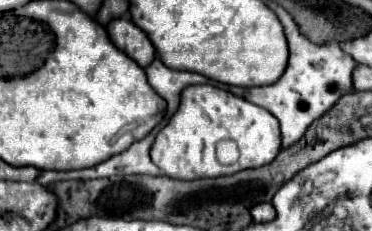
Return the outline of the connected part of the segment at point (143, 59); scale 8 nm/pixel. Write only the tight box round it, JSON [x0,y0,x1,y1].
[105,17,155,69]

